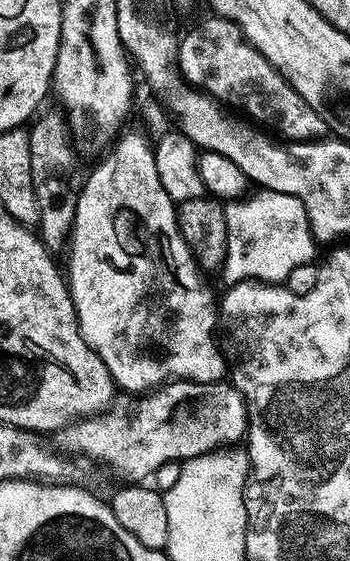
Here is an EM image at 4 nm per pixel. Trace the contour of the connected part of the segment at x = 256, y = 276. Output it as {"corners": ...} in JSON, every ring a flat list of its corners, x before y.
{"corners":[[263,189,255,193,229,202,224,209,228,248,222,276,228,285,245,281,259,281,264,285,283,284,288,281,284,279,291,277,292,271,306,266,318,250,305,206,298,197]]}

